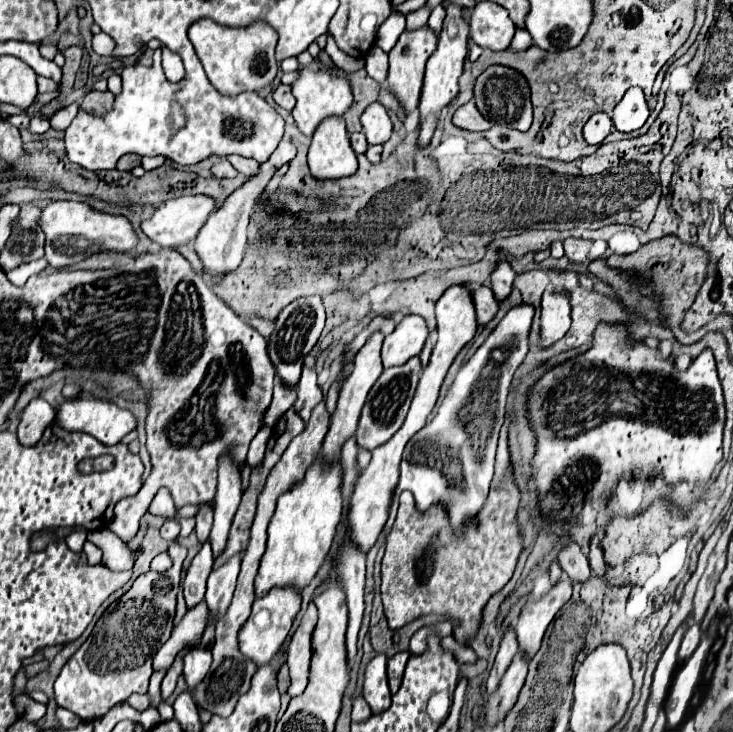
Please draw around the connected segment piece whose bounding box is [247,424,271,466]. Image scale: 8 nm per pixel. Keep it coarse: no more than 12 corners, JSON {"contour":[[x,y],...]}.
{"contour":[[261,428],[251,440],[247,452],[247,466],[263,460],[263,448],[267,446],[271,428]]}

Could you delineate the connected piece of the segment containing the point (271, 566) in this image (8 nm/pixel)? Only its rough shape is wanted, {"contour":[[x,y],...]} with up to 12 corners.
{"contour":[[321,458],[283,494],[255,596],[303,590],[341,520],[341,468]]}

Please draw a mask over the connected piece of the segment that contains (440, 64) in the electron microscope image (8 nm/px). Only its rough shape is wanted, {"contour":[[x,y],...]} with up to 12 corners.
{"contour":[[445,2],[439,44],[421,90],[419,148],[457,96],[469,26]]}

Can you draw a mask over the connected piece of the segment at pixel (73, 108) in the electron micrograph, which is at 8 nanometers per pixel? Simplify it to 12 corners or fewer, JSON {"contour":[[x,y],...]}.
{"contour":[[77,102],[59,110],[51,118],[51,126],[65,130],[77,116]]}

